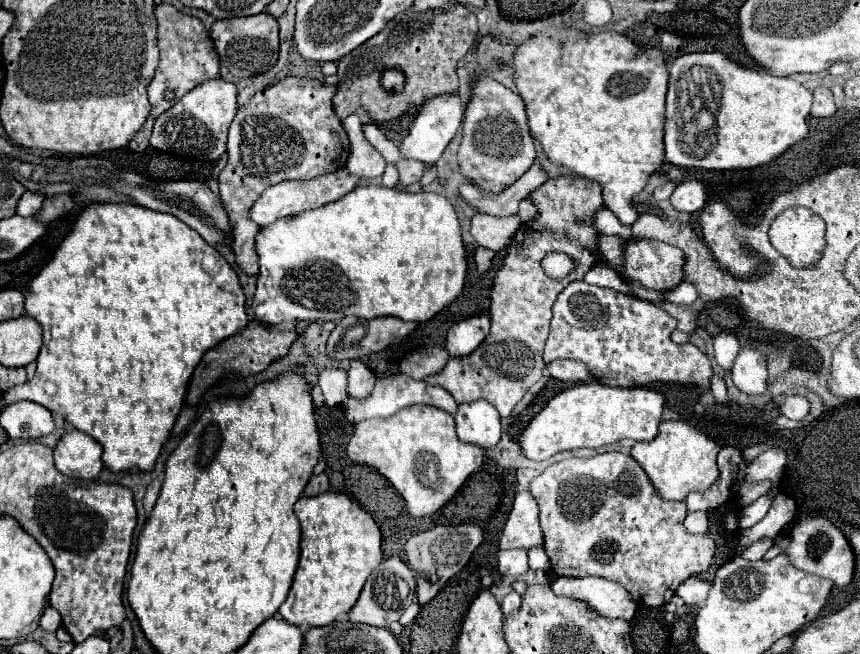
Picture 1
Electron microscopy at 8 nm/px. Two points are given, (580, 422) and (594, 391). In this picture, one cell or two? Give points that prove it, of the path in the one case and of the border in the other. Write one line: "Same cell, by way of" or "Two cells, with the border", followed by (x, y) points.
Same cell, by way of (588, 405)

